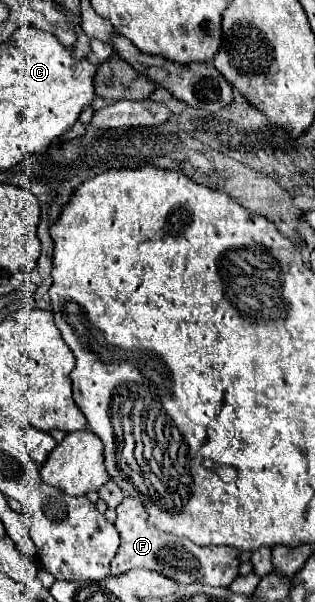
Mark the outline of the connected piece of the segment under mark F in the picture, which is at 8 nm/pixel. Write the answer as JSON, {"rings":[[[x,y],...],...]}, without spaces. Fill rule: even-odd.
{"rings":[[[125,498],[117,506],[115,528],[121,536],[121,546],[111,560],[111,574],[119,576],[131,568],[147,568],[173,578],[177,584],[207,582],[207,586],[229,586],[237,578],[239,552],[231,546],[195,546],[187,538],[165,534],[147,522],[143,504],[137,498]]]}

